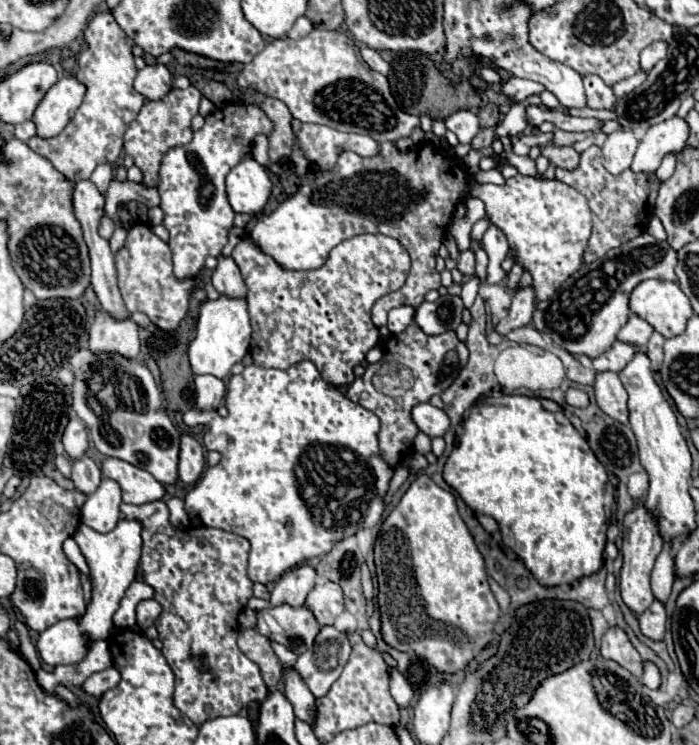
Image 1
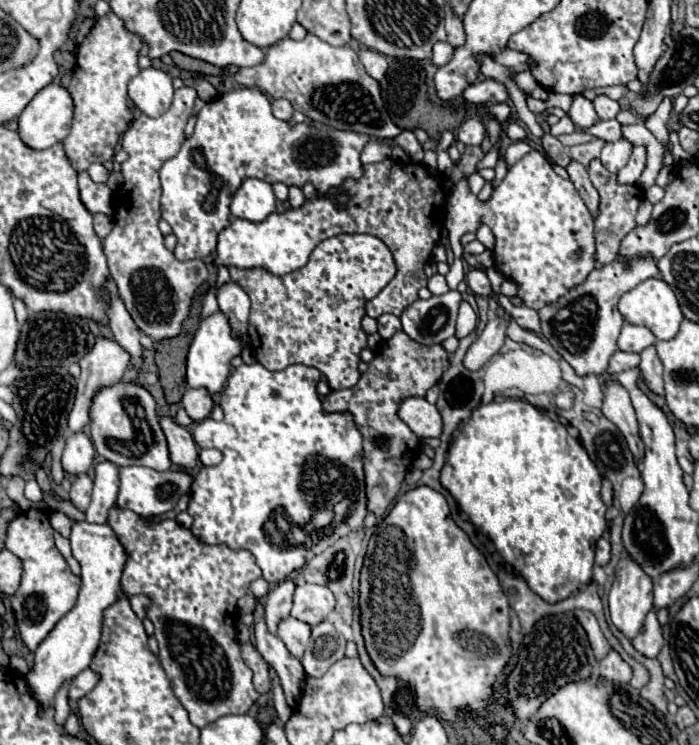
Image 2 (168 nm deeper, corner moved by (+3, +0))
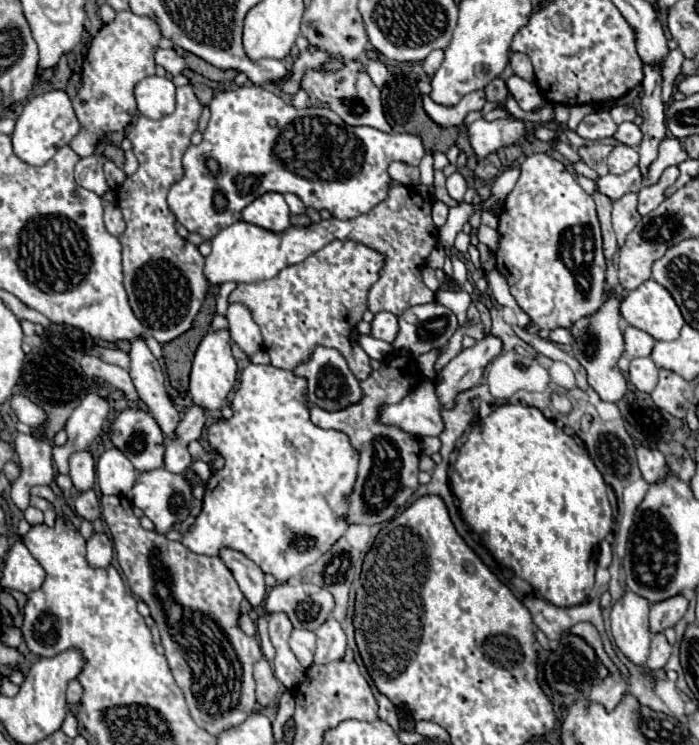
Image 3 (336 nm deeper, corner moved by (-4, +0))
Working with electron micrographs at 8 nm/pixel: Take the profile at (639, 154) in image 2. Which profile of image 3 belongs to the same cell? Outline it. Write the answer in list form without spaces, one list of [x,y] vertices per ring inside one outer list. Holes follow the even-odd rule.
[[[635,166],[627,174],[607,174],[607,176],[597,178],[597,180],[589,180],[589,178],[577,174],[577,182],[589,194],[593,190],[599,190],[605,196],[609,196],[611,200],[617,200],[627,192],[639,192],[641,190],[641,170],[639,170],[639,166]]]

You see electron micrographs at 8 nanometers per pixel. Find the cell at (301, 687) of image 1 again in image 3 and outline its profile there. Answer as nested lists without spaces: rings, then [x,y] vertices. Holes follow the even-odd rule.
[[[223,548],[219,556],[227,564],[227,568],[233,572],[241,592],[251,602],[251,606],[257,608],[257,610],[263,608],[267,590],[265,590],[261,568],[255,562],[251,562],[247,556],[243,556],[241,552],[235,552],[235,550],[229,550],[229,548]]]

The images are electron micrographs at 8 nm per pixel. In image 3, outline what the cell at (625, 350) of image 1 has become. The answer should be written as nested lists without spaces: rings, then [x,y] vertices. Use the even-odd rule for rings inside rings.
[[[633,358],[631,368],[629,368],[629,376],[631,376],[631,382],[635,384],[637,390],[651,392],[657,384],[657,370],[659,368],[653,364],[651,358]]]

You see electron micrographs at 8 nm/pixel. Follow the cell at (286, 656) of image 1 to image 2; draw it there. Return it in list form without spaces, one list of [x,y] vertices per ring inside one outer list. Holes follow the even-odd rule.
[[[284,580],[282,584],[278,584],[274,590],[268,592],[266,596],[266,626],[272,634],[276,634],[278,624],[288,618],[290,608],[292,608],[292,590],[294,590],[294,582]]]

